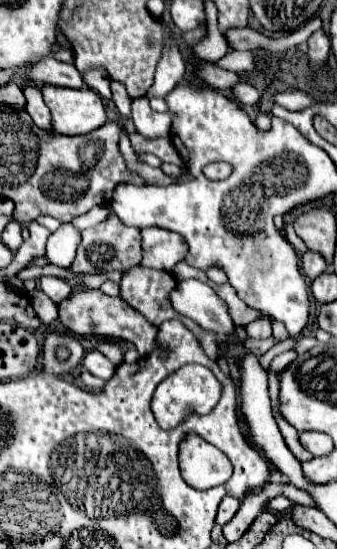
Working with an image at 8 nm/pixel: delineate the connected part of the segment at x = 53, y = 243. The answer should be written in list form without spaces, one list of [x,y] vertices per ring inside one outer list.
[[[62,224],[56,232],[52,232],[46,246],[46,256],[52,264],[68,268],[74,260],[76,246],[80,242],[80,232],[72,224]]]

